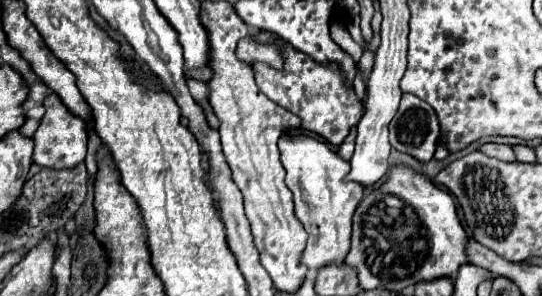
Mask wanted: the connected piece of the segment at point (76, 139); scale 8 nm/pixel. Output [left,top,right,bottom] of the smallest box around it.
[34,93,88,169]

